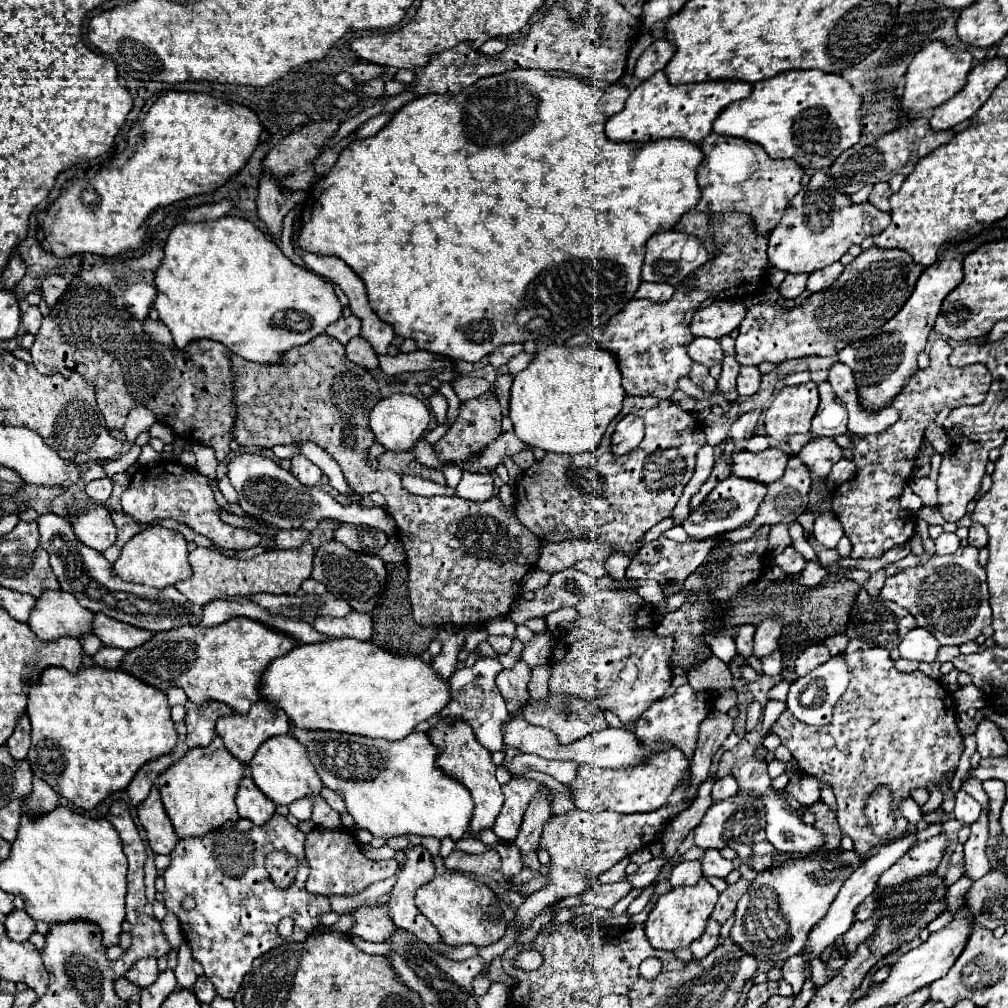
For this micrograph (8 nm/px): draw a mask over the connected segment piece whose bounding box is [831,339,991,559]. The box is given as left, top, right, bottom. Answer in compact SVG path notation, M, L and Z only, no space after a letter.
M937 339L929 353L929 367L917 369L899 395L889 403L899 411L899 421L887 427L877 435L859 437L849 433L847 437L853 443L853 461L857 465L857 473L853 479L841 483L831 501L833 515L841 521L845 535L851 541L851 557L853 559L871 559L881 557L887 549L895 545L907 543L915 533L915 515L905 511L899 505L899 497L913 477L915 461L919 457L919 449L923 443L923 431L929 423L935 423L937 413L943 407L961 407L961 405L977 405L985 399L991 373L985 365L965 365L953 367L949 363L951 347L945 339Z

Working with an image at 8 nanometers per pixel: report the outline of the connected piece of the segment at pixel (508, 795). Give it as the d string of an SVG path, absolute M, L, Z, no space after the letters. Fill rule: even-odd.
M513 777L509 783L501 787L501 791L505 795L505 803L501 807L501 813L495 819L493 833L503 841L513 841L517 837L523 821L523 813L527 811L529 801L537 793L547 799L553 799L553 791L547 785L533 779L521 779L521 777Z

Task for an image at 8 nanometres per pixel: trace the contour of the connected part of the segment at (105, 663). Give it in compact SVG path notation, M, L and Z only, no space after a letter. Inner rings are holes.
M103 647L101 651L95 653L95 663L103 669L119 669L123 663L125 651L123 649L111 649L111 647Z

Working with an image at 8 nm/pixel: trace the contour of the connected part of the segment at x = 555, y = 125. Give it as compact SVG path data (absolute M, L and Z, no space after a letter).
M517 67L517 69L511 69L507 73L501 73L501 75L491 75L491 77L483 77L479 79L477 83L473 83L471 87L467 87L465 91L461 91L459 95L423 95L423 97L417 97L413 99L411 103L403 105L393 117L391 121L373 137L369 139L355 139L351 145L347 145L331 173L327 177L323 177L321 181L317 181L313 187L311 187L311 193L307 195L307 201L305 201L305 207L301 211L301 233L299 233L299 247L305 249L305 251L313 251L313 253L319 253L319 255L335 255L339 259L343 259L365 283L367 287L367 295L369 295L369 305L371 309L377 313L377 317L389 325L393 325L395 333L405 337L405 339L415 339L419 349L425 349L425 351L431 351L431 353L439 353L439 355L445 355L445 357L451 357L451 359L463 359L463 361L479 361L483 359L485 355L489 355L491 351L495 351L497 347L501 345L507 345L507 343L525 343L525 341L533 341L537 345L537 349L543 349L547 345L561 345L565 343L569 337L573 337L575 333L583 331L583 329L589 329L589 327L597 327L601 323L607 323L613 315L617 315L617 311L621 311L625 307L625 303L629 303L633 299L633 293L635 289L639 287L641 283L641 267L643 267L643 257L645 257L645 243L647 239L653 235L653 233L661 233L661 231L669 231L673 229L673 225L681 219L681 215L689 209L693 209L701 197L699 193L699 187L697 187L697 165L701 163L703 159L703 153L697 145L693 145L691 141L687 139L657 139L657 141L649 141L649 143L615 143L611 139L607 139L607 135L603 133L603 125L605 121L615 115L617 111L623 109L625 101L629 97L629 87L625 87L623 83L607 83L607 81L587 81L587 79L581 79L581 77L575 77L571 73L565 73L565 71L541 71L541 69L523 69L523 67Z

